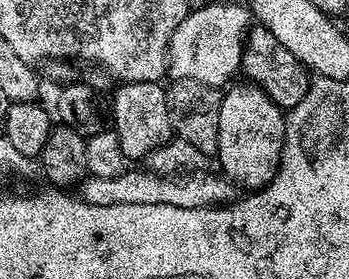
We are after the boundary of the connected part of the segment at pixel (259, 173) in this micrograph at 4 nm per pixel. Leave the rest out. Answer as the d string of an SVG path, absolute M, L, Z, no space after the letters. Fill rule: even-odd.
M231 84L228 91L222 93L216 160L222 164L221 172L229 177L235 186L242 188L243 185L246 191L257 191L268 185L270 180L278 174L278 164L282 161L282 144L286 142L286 113L267 93L263 93L259 85L241 84Z

